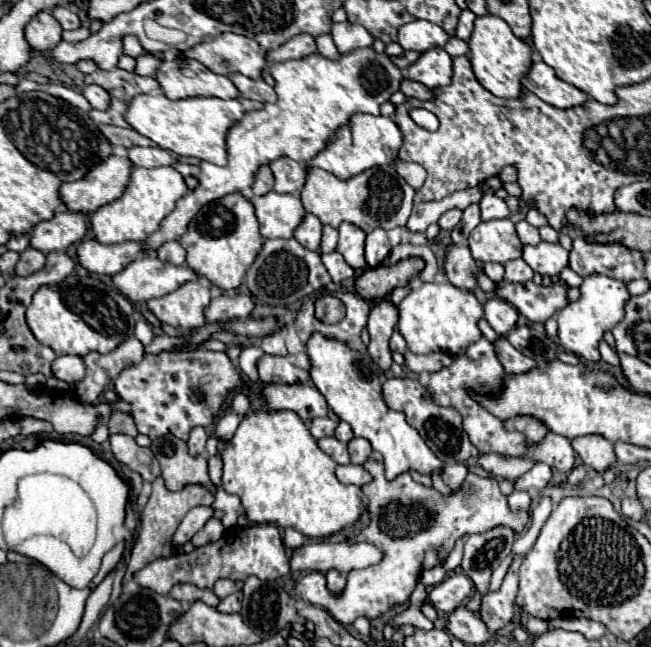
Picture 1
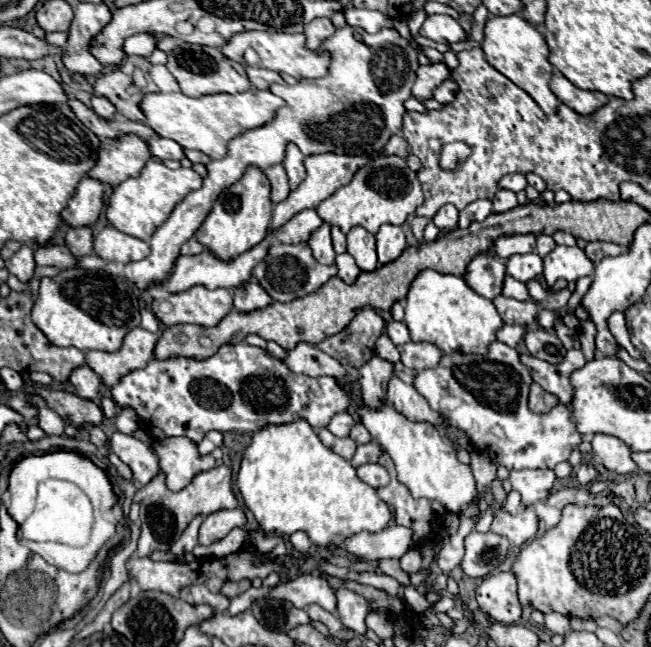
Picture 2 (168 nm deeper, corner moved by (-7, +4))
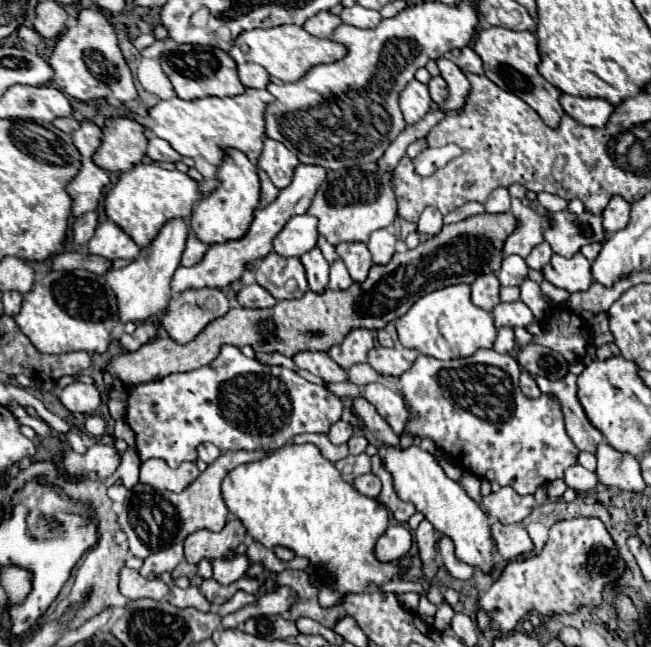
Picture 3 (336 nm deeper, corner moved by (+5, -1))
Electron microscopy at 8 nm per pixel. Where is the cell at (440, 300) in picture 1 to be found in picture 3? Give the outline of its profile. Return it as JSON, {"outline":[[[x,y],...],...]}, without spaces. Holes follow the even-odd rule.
{"outline":[[[468,284],[446,286],[442,290],[436,290],[436,292],[430,292],[430,294],[422,296],[394,324],[396,324],[396,330],[398,330],[400,344],[404,348],[418,350],[420,354],[434,356],[438,360],[468,358],[476,350],[492,348],[496,332],[498,332],[496,326],[494,326],[492,314],[472,304]]]}

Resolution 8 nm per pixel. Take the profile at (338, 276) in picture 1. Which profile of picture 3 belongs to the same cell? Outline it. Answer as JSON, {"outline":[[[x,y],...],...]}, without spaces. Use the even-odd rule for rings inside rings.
{"outline":[[[336,260],[330,266],[330,288],[332,290],[346,290],[352,284],[352,278],[342,260]]]}

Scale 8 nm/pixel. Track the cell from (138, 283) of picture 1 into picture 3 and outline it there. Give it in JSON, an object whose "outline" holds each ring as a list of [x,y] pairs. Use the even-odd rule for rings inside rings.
{"outline":[[[300,164],[294,172],[294,178],[292,178],[290,186],[282,188],[278,198],[272,204],[254,210],[252,224],[248,228],[248,234],[244,234],[244,238],[238,238],[238,240],[232,240],[232,242],[222,242],[222,244],[212,244],[210,250],[206,252],[206,256],[202,258],[202,262],[198,262],[196,266],[190,266],[190,268],[178,266],[178,270],[172,276],[172,292],[178,294],[178,292],[190,290],[190,288],[226,288],[232,282],[240,280],[246,264],[256,262],[256,260],[264,258],[266,254],[270,254],[272,238],[276,238],[276,234],[284,228],[288,218],[292,218],[296,214],[304,214],[308,210],[316,190],[324,182],[324,178],[326,178],[324,168],[310,166],[310,164]]]}

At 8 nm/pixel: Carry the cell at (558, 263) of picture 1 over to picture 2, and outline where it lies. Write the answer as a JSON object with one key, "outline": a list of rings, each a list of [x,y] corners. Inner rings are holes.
{"outline":[[[556,245],[548,257],[544,257],[544,279],[552,287],[556,279],[576,281],[584,275],[590,275],[594,269],[592,261],[584,255],[580,247],[562,247]]]}

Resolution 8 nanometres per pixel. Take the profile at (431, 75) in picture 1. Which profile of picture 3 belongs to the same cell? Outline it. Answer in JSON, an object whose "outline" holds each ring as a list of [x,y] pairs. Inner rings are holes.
{"outline":[[[418,80],[408,82],[408,86],[400,92],[400,110],[406,124],[416,124],[418,120],[422,120],[424,114],[430,110],[430,104],[432,98],[428,94],[428,88]]]}

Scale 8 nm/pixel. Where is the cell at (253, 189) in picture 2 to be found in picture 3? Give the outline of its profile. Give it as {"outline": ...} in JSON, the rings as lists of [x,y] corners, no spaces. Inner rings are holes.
{"outline":[[[224,148],[222,164],[216,170],[216,180],[220,182],[216,190],[212,190],[208,196],[198,200],[192,208],[190,224],[194,234],[204,244],[216,244],[226,240],[242,238],[252,222],[254,208],[260,200],[260,180],[258,180],[258,168],[248,160],[248,156],[236,148]]]}

